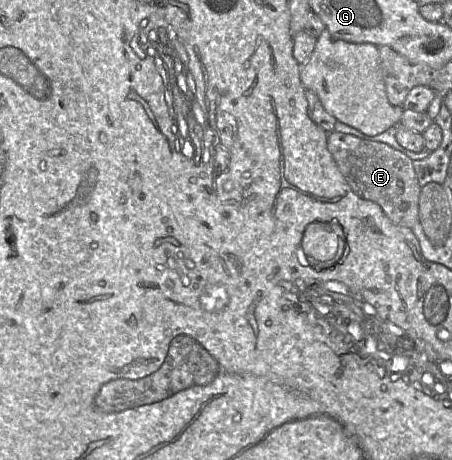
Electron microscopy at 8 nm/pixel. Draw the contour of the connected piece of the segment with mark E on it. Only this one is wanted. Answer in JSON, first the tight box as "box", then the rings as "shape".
{"box":[327,132,418,229],"shape":[[[331,132],[327,136],[328,150],[353,192],[362,199],[378,204],[396,225],[412,229],[418,221],[418,182],[413,161],[387,144],[362,140],[352,135]]]}

